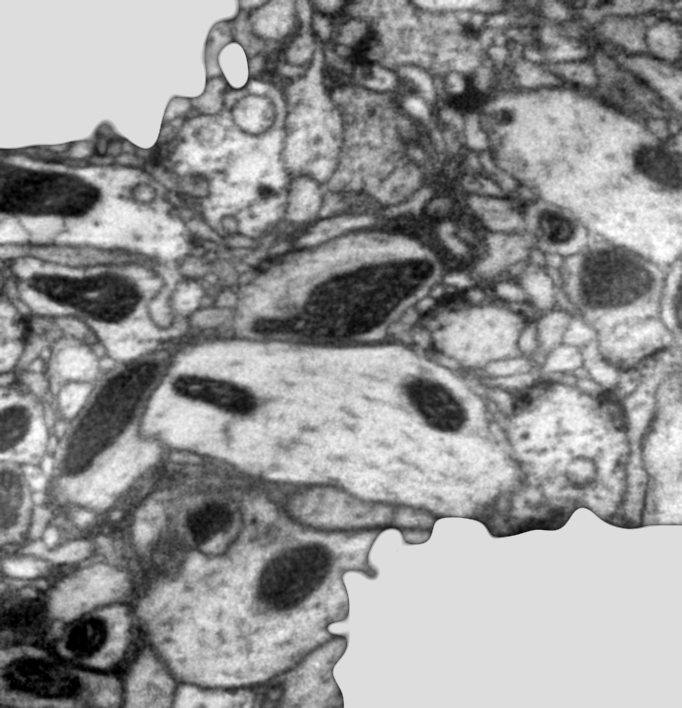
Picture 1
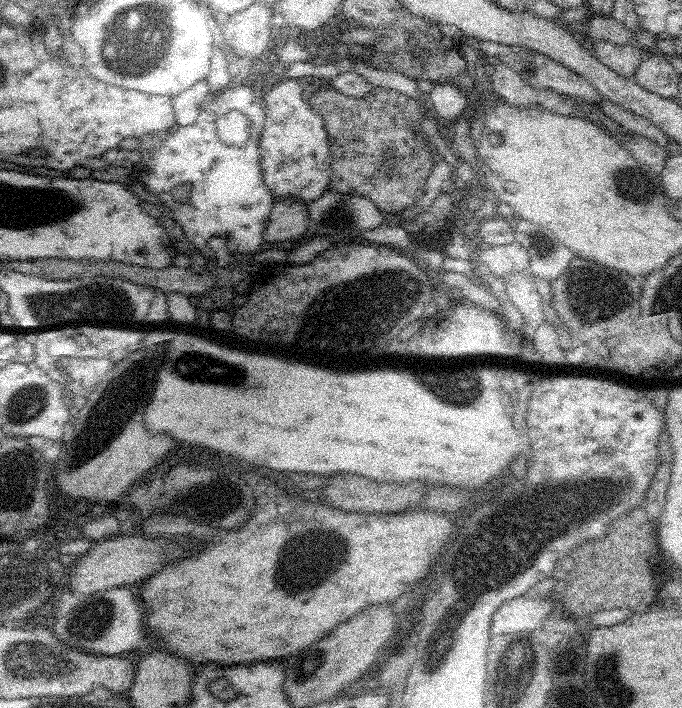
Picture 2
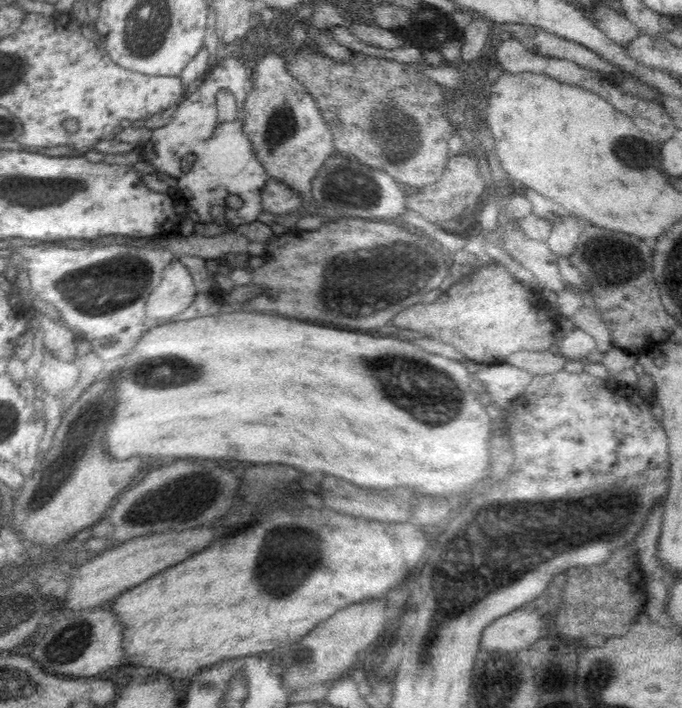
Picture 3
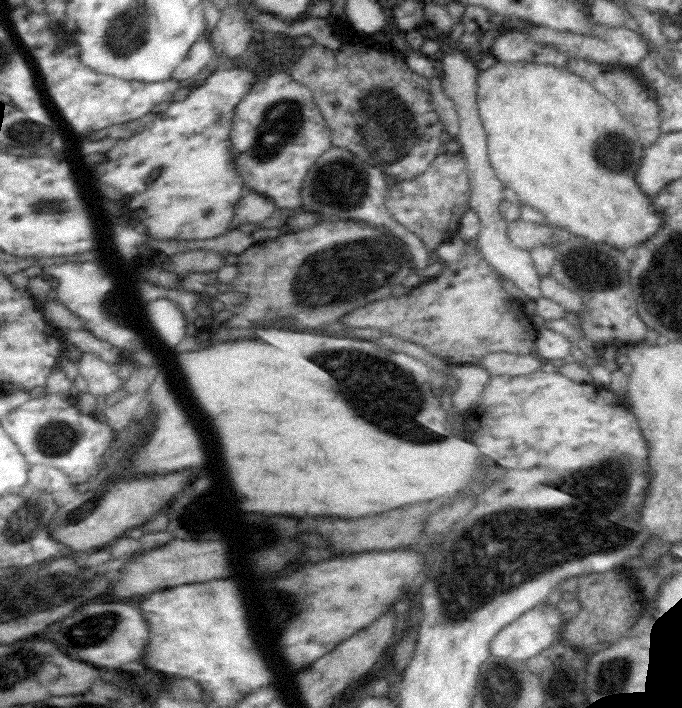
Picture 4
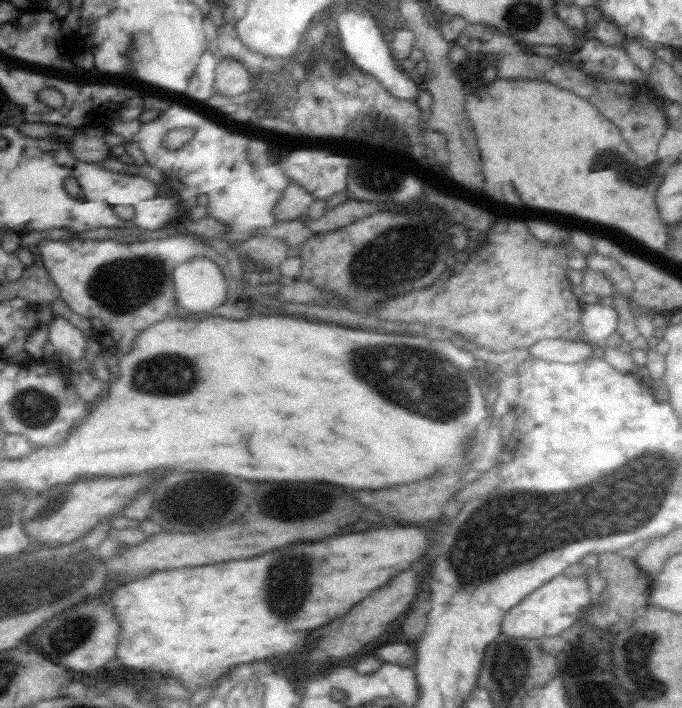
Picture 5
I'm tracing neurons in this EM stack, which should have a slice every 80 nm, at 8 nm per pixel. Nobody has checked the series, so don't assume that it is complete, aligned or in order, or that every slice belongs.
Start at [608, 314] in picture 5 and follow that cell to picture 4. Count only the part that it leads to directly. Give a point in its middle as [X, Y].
[552, 346]

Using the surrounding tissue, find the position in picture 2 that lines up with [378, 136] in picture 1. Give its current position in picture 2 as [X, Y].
[368, 149]

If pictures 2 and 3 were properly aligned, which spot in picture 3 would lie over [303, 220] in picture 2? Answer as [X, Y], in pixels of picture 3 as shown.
[306, 189]

